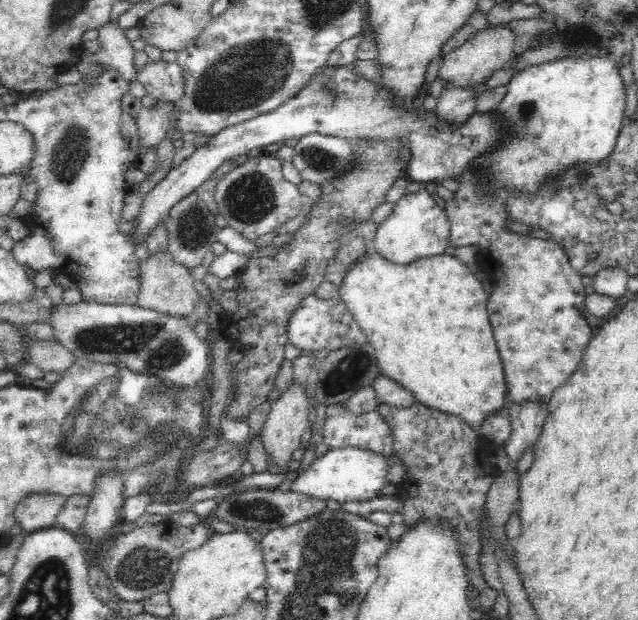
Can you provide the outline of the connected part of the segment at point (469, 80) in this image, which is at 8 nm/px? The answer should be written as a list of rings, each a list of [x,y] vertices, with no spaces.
[[[507,22],[502,24],[488,24],[485,28],[476,30],[462,46],[449,54],[442,55],[439,60],[438,77],[444,85],[452,83],[456,87],[466,87],[484,83],[495,71],[503,66],[514,56],[515,32]]]

